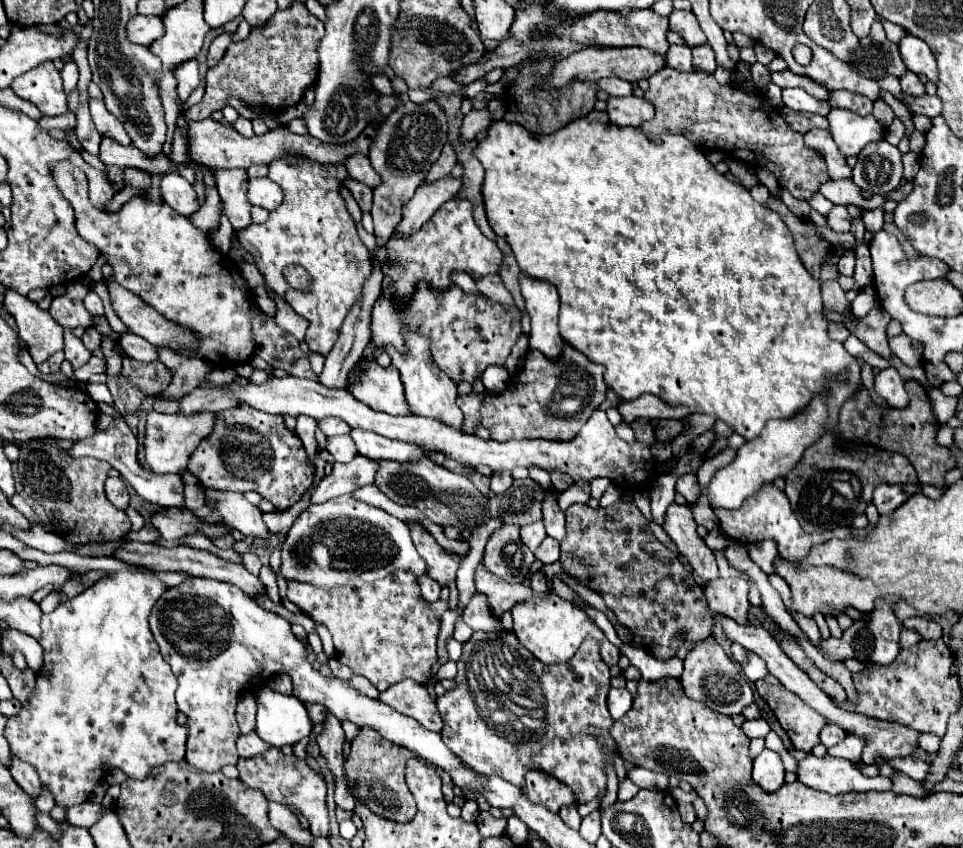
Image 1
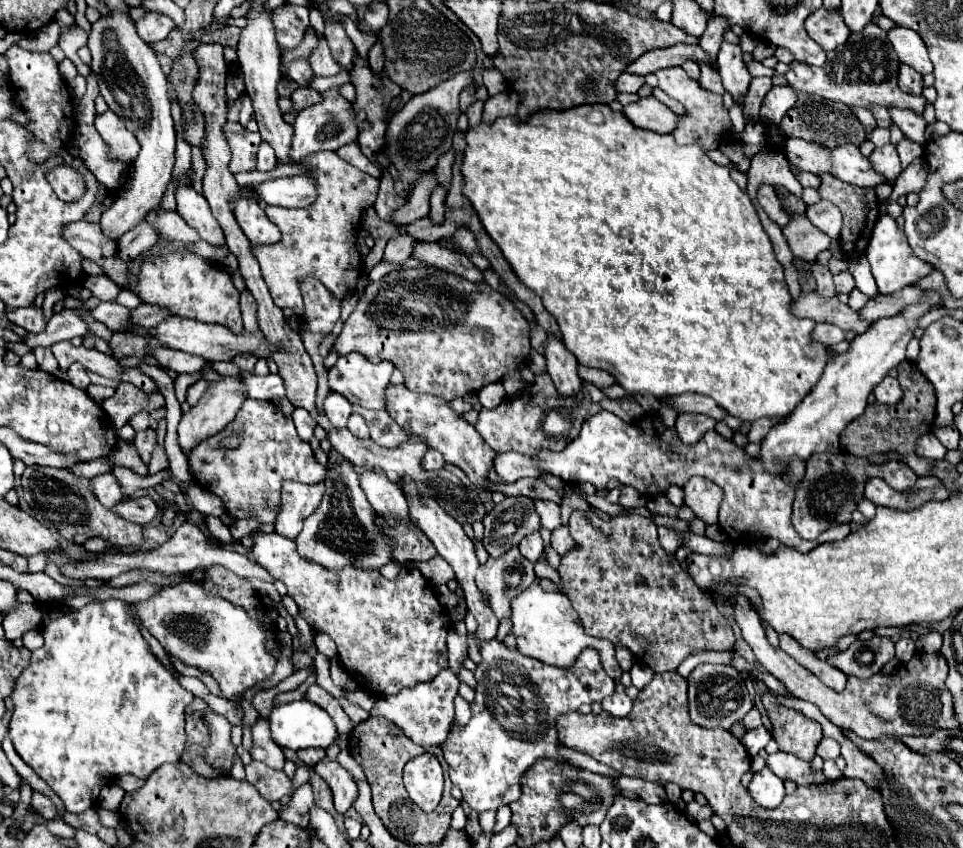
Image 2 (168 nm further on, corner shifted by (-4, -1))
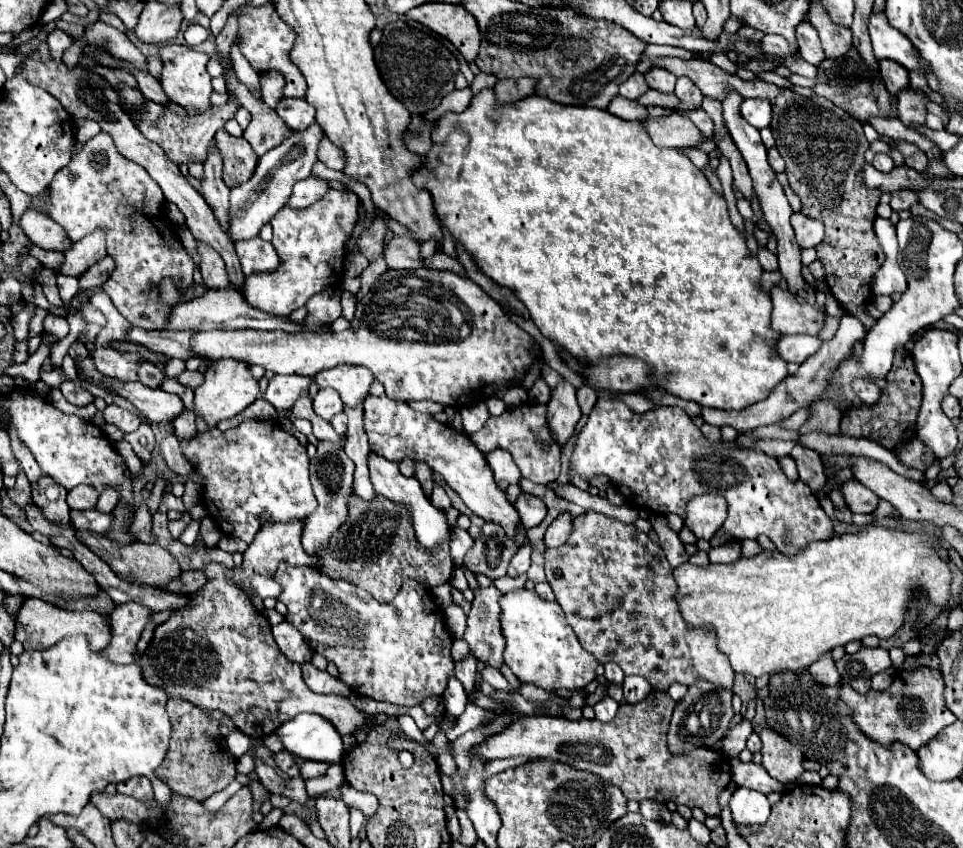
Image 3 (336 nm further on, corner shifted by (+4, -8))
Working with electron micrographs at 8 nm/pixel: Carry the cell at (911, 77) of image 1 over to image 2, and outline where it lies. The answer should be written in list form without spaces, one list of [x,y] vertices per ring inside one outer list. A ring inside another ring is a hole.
[[[902,64],[900,72],[898,72],[898,86],[900,86],[900,90],[904,90],[908,94],[922,94],[924,82],[922,82],[922,76],[914,68]]]

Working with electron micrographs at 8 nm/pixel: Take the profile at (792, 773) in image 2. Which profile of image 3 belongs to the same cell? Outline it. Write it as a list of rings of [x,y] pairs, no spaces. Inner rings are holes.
[[[728,759],[730,763],[730,775],[732,775],[732,781],[738,785],[738,787],[748,787],[748,789],[756,789],[760,793],[780,793],[784,789],[782,783],[778,783],[776,779],[772,779],[768,775],[768,771],[762,767],[762,765],[756,765],[756,763],[744,763],[740,759]]]

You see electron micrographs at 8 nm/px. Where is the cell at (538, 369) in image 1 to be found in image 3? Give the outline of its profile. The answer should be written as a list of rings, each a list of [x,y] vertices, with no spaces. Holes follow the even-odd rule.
[[[520,405],[520,407],[508,409],[500,417],[490,417],[478,433],[470,435],[470,441],[482,453],[490,453],[498,447],[510,451],[522,477],[534,483],[548,485],[548,483],[554,483],[560,475],[560,449],[552,441],[546,427],[546,405]]]

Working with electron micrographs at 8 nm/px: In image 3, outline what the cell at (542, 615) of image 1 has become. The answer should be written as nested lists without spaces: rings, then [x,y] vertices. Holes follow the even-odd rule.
[[[524,587],[510,591],[502,595],[500,601],[500,629],[506,639],[504,661],[522,683],[536,685],[544,691],[560,687],[574,691],[594,681],[598,661],[578,643],[576,633],[566,623],[564,611],[556,601],[550,603],[538,597],[536,591],[528,591]]]

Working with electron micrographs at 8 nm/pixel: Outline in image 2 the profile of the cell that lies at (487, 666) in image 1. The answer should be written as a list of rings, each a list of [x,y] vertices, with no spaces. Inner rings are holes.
[[[492,638],[492,642],[482,642],[480,646],[482,662],[476,664],[474,678],[476,678],[476,698],[470,704],[472,718],[464,726],[452,726],[446,742],[442,744],[444,758],[450,766],[450,780],[462,790],[464,800],[470,808],[484,812],[484,810],[498,810],[500,806],[508,806],[522,796],[520,778],[526,770],[540,758],[552,758],[556,762],[566,762],[558,750],[564,748],[558,742],[556,720],[564,712],[576,712],[582,704],[602,702],[606,696],[614,692],[616,682],[602,670],[602,662],[594,648],[586,648],[574,666],[570,668],[554,668],[542,664],[534,658],[524,656],[516,646],[508,648],[502,640]]]

